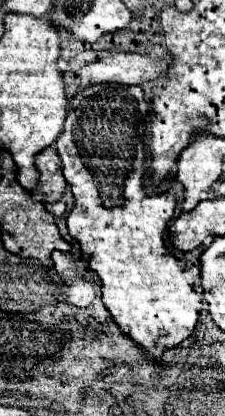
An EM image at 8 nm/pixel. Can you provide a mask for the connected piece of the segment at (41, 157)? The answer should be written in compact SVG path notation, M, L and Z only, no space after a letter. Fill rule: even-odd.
M47 147L47 149L43 149L41 153L37 153L37 157L35 157L35 167L37 167L37 171L39 171L39 191L43 193L45 201L59 201L61 195L63 195L63 191L65 191L65 187L67 187L67 181L65 181L63 173L61 173L61 161L59 161L57 151L55 151L53 147ZM49 183L55 187L55 191L59 191L59 199L47 199L49 193L51 193L51 195L55 193L55 191L49 189Z

